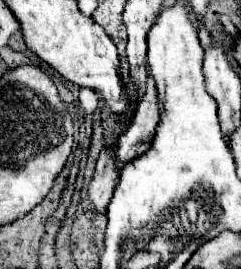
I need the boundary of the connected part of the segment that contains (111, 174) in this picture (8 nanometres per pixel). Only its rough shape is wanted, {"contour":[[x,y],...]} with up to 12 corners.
{"contour":[[103,150],[89,184],[89,202],[103,214],[111,202],[115,154]]}

